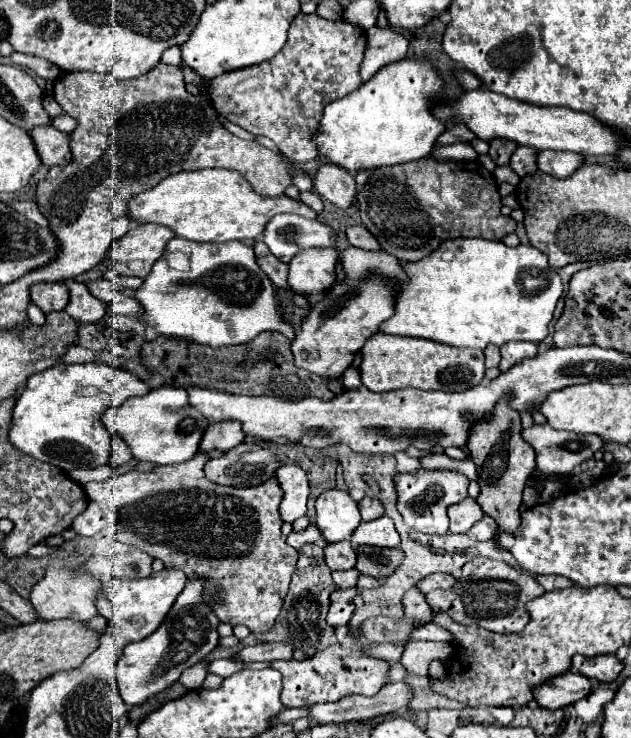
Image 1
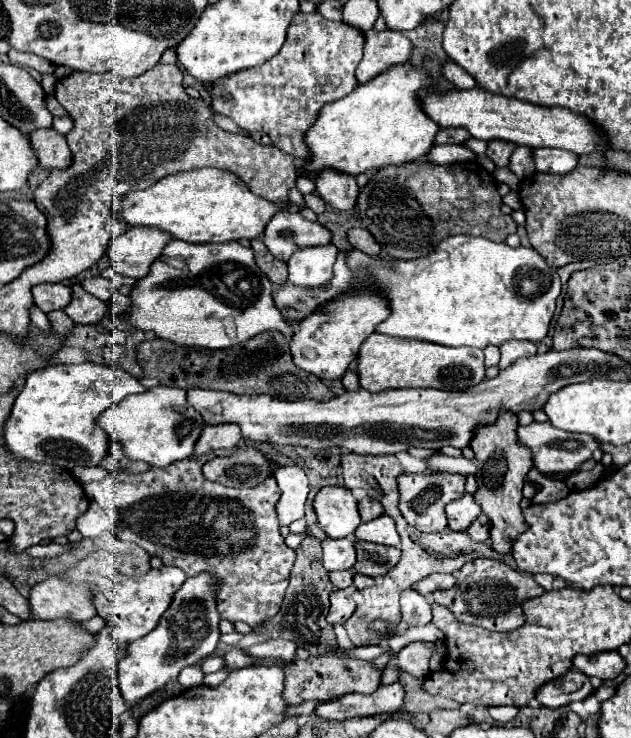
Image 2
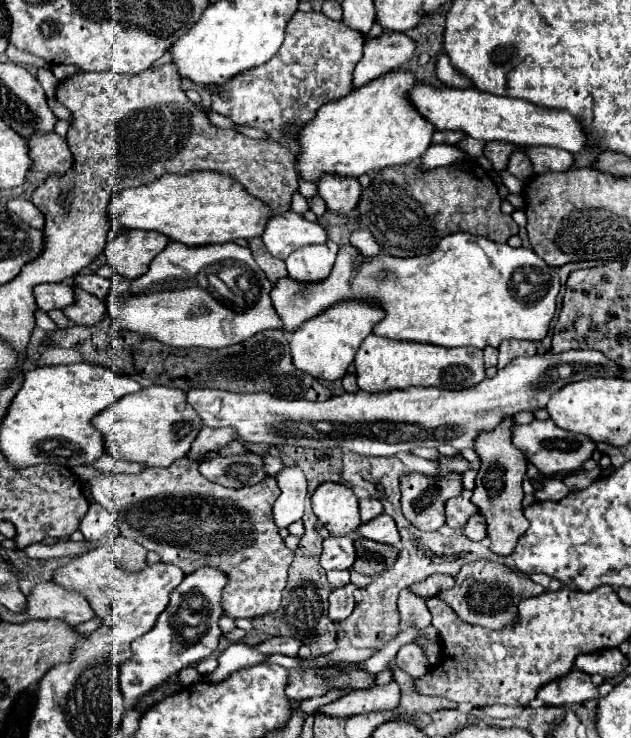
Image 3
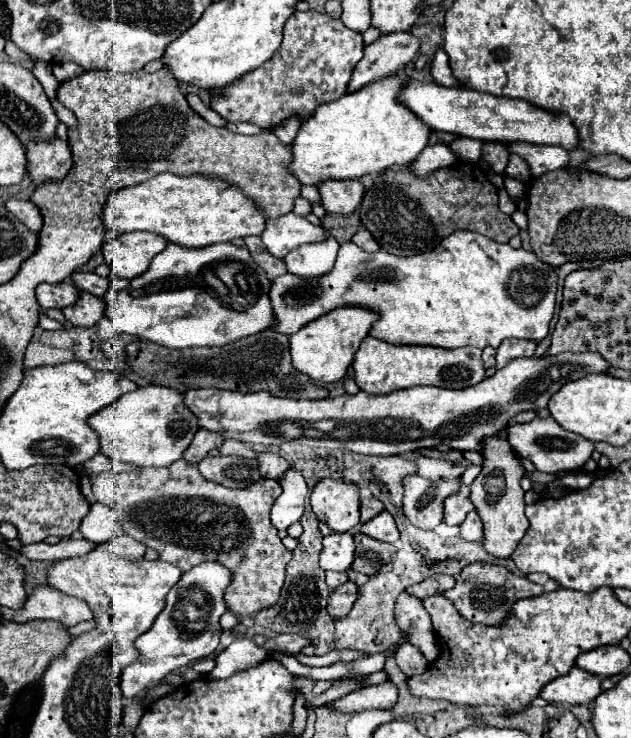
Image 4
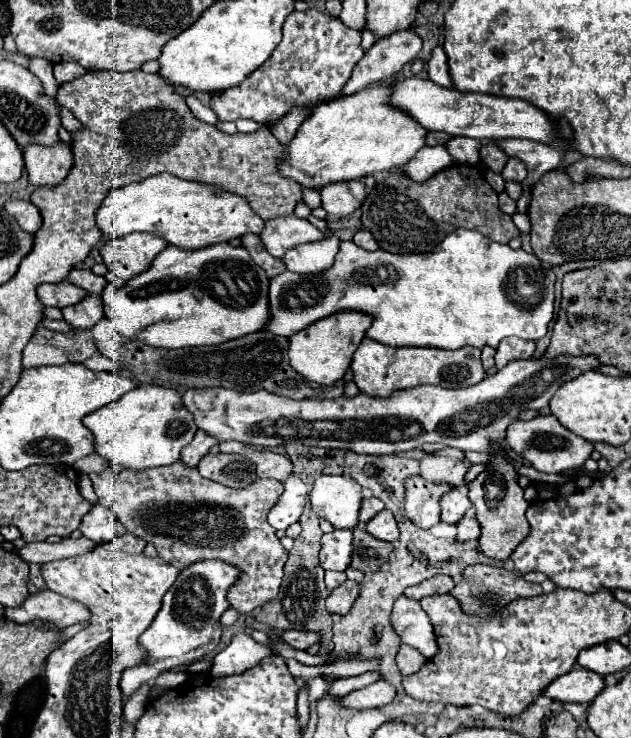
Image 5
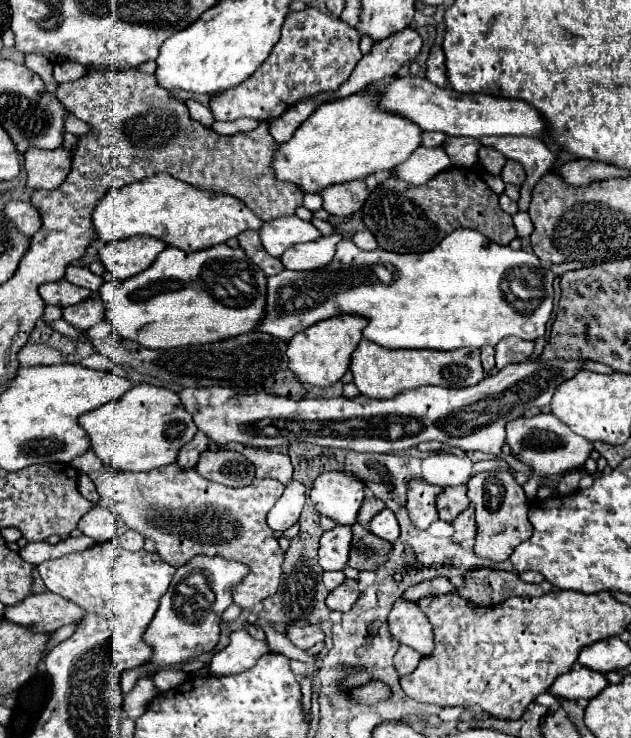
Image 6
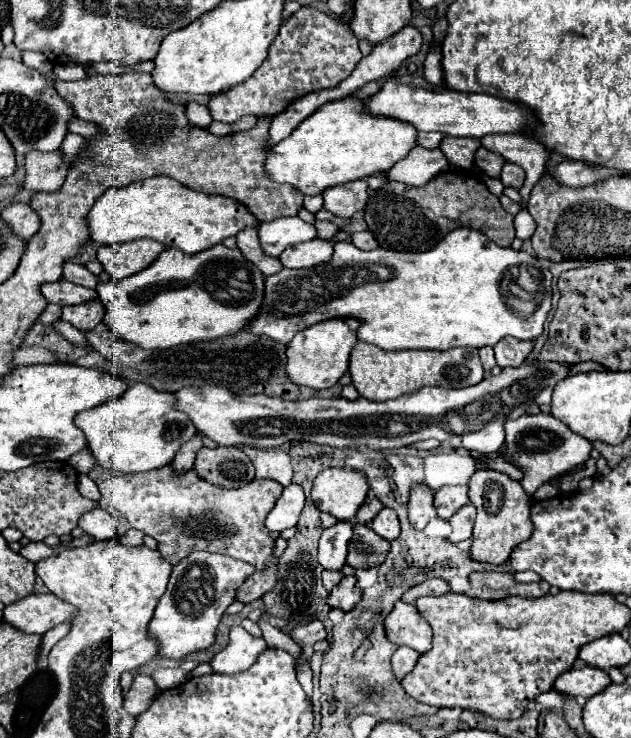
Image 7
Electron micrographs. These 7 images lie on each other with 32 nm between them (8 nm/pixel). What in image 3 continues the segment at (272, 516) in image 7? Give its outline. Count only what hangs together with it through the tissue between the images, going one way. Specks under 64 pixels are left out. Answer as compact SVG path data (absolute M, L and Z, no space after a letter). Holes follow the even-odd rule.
M288 466L276 476L276 480L282 494L272 506L274 522L278 528L288 528L292 522L300 520L304 514L304 500L308 494L306 478L300 468Z

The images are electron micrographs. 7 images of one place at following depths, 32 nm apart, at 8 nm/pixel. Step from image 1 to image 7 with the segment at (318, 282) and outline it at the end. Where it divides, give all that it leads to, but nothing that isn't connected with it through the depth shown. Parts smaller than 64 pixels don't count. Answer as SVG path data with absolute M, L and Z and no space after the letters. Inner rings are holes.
M339 231L332 242L326 240L308 240L302 244L294 244L290 248L286 248L278 258L282 262L282 266L286 268L310 268L322 262L328 262L332 256L332 248L339 241L344 241L349 238L349 234L345 231Z

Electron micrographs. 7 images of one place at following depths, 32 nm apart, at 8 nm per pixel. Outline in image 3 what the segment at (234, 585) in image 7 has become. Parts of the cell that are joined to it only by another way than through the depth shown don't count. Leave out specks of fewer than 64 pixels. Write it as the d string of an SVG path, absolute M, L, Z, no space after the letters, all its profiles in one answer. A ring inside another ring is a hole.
M202 566L192 574L186 574L184 580L170 592L166 610L158 616L150 632L132 642L134 658L124 662L120 668L120 688L124 700L136 702L142 694L176 678L182 668L208 658L216 650L222 636L218 618L224 614L222 588L226 582L226 572L220 572L214 566Z

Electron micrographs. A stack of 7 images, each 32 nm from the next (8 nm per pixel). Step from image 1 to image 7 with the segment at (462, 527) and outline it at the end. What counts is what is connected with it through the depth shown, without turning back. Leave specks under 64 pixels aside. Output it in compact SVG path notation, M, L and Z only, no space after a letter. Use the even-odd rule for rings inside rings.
M442 486L438 492L434 492L434 506L440 518L448 520L460 504L468 504L468 486Z

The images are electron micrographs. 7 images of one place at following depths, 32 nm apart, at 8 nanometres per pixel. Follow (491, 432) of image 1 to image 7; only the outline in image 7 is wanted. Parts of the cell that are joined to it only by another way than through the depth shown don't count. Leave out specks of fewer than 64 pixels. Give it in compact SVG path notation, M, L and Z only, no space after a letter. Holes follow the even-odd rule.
M480 470L470 480L470 502L476 506L476 520L472 530L472 546L470 558L476 562L488 562L492 566L500 566L510 558L510 552L516 544L528 540L532 534L530 506L532 498L524 492L520 482L510 476L488 476L488 470Z

